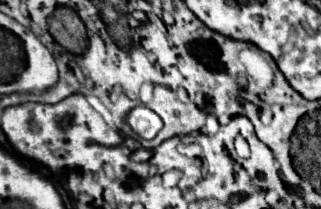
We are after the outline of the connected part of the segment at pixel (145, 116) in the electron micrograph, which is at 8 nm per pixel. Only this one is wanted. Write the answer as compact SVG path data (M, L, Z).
M136 106L128 114L128 124L130 128L144 140L152 140L160 130L162 130L162 120L156 112L148 110L146 106Z

